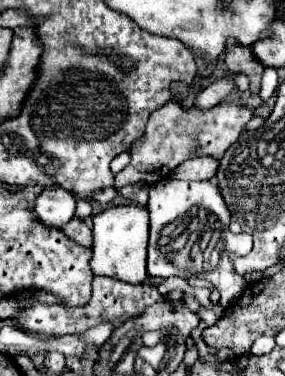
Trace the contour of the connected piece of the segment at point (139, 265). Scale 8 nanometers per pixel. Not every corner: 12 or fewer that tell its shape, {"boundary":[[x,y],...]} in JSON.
{"boundary":[[115,206],[93,218],[95,276],[147,278],[149,214]]}

